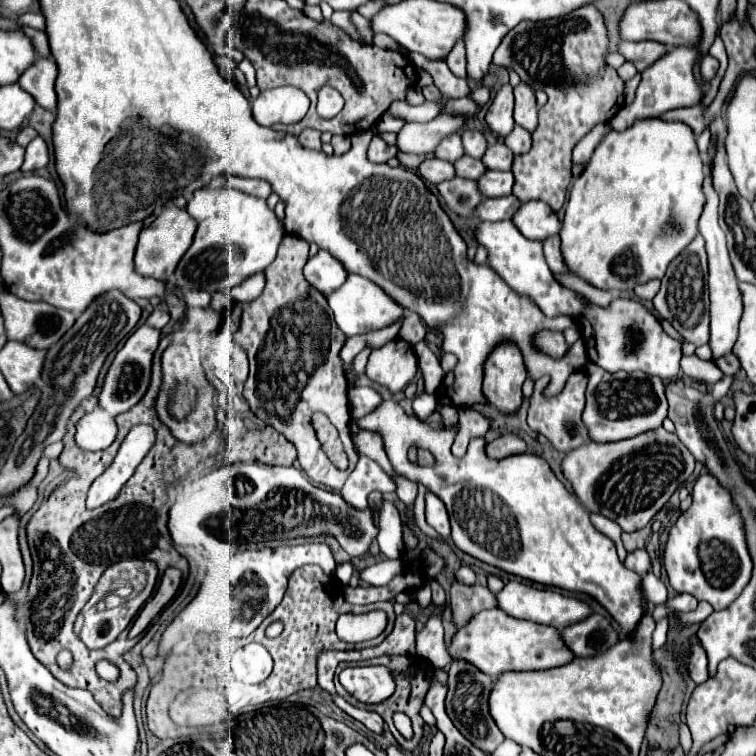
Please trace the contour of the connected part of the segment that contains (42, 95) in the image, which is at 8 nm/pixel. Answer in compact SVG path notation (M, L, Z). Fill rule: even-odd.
M41 59L33 69L27 69L19 85L33 95L33 99L47 111L57 109L57 93L55 93L55 79L57 79L57 65L55 61Z

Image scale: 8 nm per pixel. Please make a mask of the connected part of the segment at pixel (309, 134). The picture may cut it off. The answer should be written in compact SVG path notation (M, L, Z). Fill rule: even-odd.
M305 129L305 131L301 131L301 135L297 137L299 139L299 143L301 145L305 145L305 147L309 147L309 149L321 149L321 133L319 131L315 131L315 129Z

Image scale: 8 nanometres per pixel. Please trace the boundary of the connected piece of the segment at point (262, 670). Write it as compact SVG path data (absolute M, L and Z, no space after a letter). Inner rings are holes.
M245 645L235 653L235 671L245 683L261 683L273 669L273 659L263 645Z

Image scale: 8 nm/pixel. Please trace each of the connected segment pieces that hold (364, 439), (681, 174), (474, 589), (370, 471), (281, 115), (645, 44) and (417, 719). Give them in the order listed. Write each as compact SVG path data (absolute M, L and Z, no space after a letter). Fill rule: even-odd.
M363 431L363 433L357 435L355 441L357 441L359 449L367 449L369 457L377 457L377 461L383 465L383 469L393 469L391 463L387 461L387 453L385 453L385 447L383 447L383 441L381 441L379 433Z
M649 117L649 119L635 121L625 131L609 131L603 137L603 141L597 145L595 153L591 155L591 159L585 165L585 169L581 171L581 175L573 181L569 201L565 205L565 217L563 217L563 229L561 229L561 251L563 251L563 257L565 257L565 263L567 263L569 271L573 275L589 281L591 285L595 285L599 289L617 289L617 291L631 291L635 285L647 283L649 279L663 279L667 265L699 233L697 221L699 221L699 217L703 213L703 207L705 207L703 179L705 179L705 171L703 171L703 161L701 161L701 155L699 155L699 149L697 149L697 137L695 137L695 133L691 131L689 125L685 125L681 121L665 121L661 117Z
M453 579L449 589L449 605L453 609L453 623L457 629L461 629L479 611L497 607L497 597L481 583L463 585L457 579Z
M361 455L357 461L357 467L349 475L347 483L341 489L341 495L345 501L357 509L367 507L367 495L375 489L381 491L381 487L387 487L387 493L395 491L393 479L367 455Z
M277 87L261 91L253 101L253 117L259 125L271 127L275 123L297 123L309 109L309 97L297 87Z
M623 41L619 45L619 51L623 53L623 57L627 61L631 61L639 71L645 71L647 67L651 67L657 59L661 59L669 47L657 41L639 41L639 43L631 43L631 41Z
M383 655L383 657L359 661L357 663L342 662L338 665L334 677L337 694L345 694L345 689L338 680L339 673L343 669L355 665L362 667L369 665L385 665L385 667L389 667L389 669L391 669L391 673L393 673L393 677L395 677L395 681L397 681L397 689L395 689L393 697L389 697L389 701L383 701L383 703L379 704L365 705L365 703L363 703L363 707L381 715L384 722L389 725L389 729L391 729L393 737L395 737L395 739L397 739L397 743L401 745L401 749L415 749L415 747L419 745L421 737L423 737L423 725L425 725L425 721L423 721L423 717L419 715L419 711L421 711L421 707L423 707L425 695L427 695L429 685L431 685L431 683L429 683L429 677L435 677L439 683L443 683L443 685L445 685L445 683L447 683L447 671L445 671L445 669L437 669L437 667L433 667L433 665L425 663L425 659L423 659L423 657L419 657L419 655ZM397 711L403 711L403 713L405 713L405 715L409 715L409 719L413 721L413 731L415 731L415 735L413 735L413 739L411 739L411 741L405 741L405 739L399 735L399 731L393 727L393 719L391 719L391 717L393 717L393 713L397 713Z

